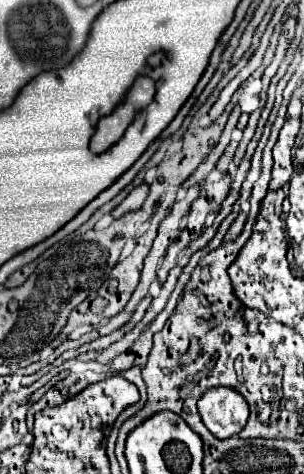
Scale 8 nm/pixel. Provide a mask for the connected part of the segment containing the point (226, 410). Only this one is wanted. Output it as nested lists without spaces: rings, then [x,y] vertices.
[[[209,388],[197,402],[203,424],[217,438],[231,438],[239,434],[249,416],[247,400],[235,388]]]

